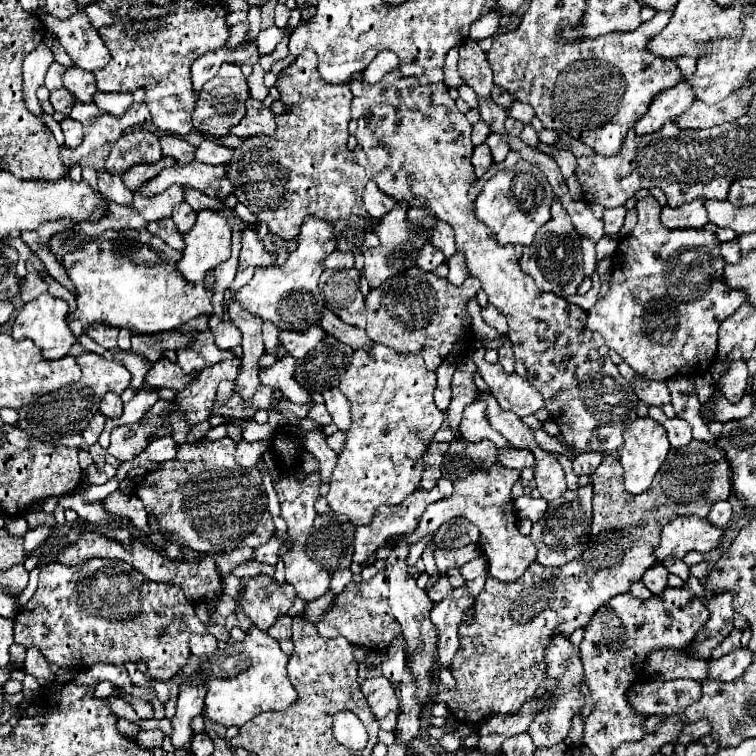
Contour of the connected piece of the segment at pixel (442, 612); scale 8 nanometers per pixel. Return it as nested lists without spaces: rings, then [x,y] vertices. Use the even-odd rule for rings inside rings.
[[[466,587],[454,589],[442,603],[434,605],[430,619],[438,627],[438,663],[450,665],[458,649],[458,625],[468,609],[472,609],[474,599],[468,595]]]

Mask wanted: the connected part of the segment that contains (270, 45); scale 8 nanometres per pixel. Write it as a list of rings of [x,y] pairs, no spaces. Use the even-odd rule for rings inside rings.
[[[270,27],[270,29],[264,29],[260,31],[258,39],[256,39],[256,45],[258,45],[258,51],[260,53],[272,53],[274,47],[282,41],[284,37],[284,29],[278,29],[278,27]]]

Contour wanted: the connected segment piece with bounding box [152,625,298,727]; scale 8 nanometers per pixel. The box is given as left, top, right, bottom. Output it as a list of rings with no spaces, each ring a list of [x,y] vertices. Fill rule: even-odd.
[[[250,625],[244,641],[220,641],[214,655],[190,655],[186,665],[174,677],[170,677],[168,681],[154,681],[152,689],[156,691],[158,701],[166,705],[174,685],[180,687],[182,683],[206,683],[208,693],[204,701],[204,715],[224,727],[242,727],[268,709],[282,711],[294,703],[298,695],[286,675],[286,663],[288,657],[282,653],[278,641],[256,625]]]

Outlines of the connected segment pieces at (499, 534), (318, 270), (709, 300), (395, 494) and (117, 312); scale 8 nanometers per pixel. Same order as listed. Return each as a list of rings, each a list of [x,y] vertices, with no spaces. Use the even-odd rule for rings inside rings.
[[[500,465],[490,467],[490,471],[486,473],[472,473],[466,479],[458,479],[454,481],[454,493],[448,499],[442,499],[438,503],[432,503],[424,515],[418,521],[418,527],[410,533],[410,535],[396,535],[386,539],[386,547],[396,547],[398,543],[418,543],[422,537],[434,537],[438,527],[442,523],[446,523],[452,517],[464,517],[470,523],[474,523],[480,529],[480,549],[488,561],[488,573],[500,581],[518,581],[522,577],[522,573],[528,569],[528,565],[536,559],[536,549],[530,541],[530,537],[520,535],[516,523],[516,511],[514,511],[514,503],[512,503],[512,495],[510,489],[514,485],[514,481],[520,477],[520,471],[514,469],[506,469]]]
[[[310,215],[304,219],[300,233],[298,233],[298,249],[288,255],[282,265],[272,267],[258,267],[252,281],[238,291],[232,291],[230,297],[238,301],[238,305],[252,315],[258,315],[262,321],[272,321],[278,329],[284,331],[306,331],[318,325],[322,317],[324,303],[318,293],[318,279],[324,271],[320,261],[336,249],[332,225]],[[304,291],[304,293],[302,293]]]
[[[656,197],[640,199],[636,211],[636,227],[614,255],[610,291],[588,311],[586,327],[598,331],[606,345],[646,379],[702,375],[716,359],[718,325],[746,301],[746,293],[730,291],[722,283],[726,263],[714,233],[666,229],[660,223],[662,205]]]
[[[374,345],[372,353],[356,351],[352,355],[352,365],[338,387],[352,407],[352,427],[346,433],[346,449],[338,455],[330,493],[326,495],[326,501],[336,515],[344,515],[352,525],[366,525],[376,507],[398,505],[416,489],[424,469],[422,455],[444,421],[444,413],[434,403],[434,387],[436,375],[426,369],[420,355],[398,355],[384,345]]]
[[[108,229],[106,233],[102,233],[102,237],[98,237],[98,241],[82,243],[74,251],[66,253],[62,259],[62,267],[66,269],[70,281],[74,283],[76,305],[78,305],[78,311],[70,313],[66,321],[68,323],[80,321],[84,327],[100,323],[114,329],[154,333],[154,331],[174,329],[202,313],[212,315],[212,285],[214,285],[212,271],[206,273],[206,279],[202,283],[190,285],[184,281],[182,273],[176,269],[178,259],[180,259],[180,251],[168,247],[162,239],[158,239],[146,229],[142,231]]]

